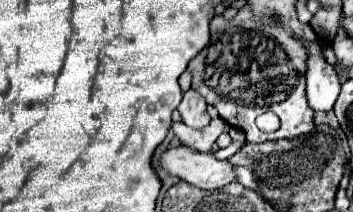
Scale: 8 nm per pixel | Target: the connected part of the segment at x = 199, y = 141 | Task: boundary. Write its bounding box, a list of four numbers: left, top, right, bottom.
[173,118,229,152]

